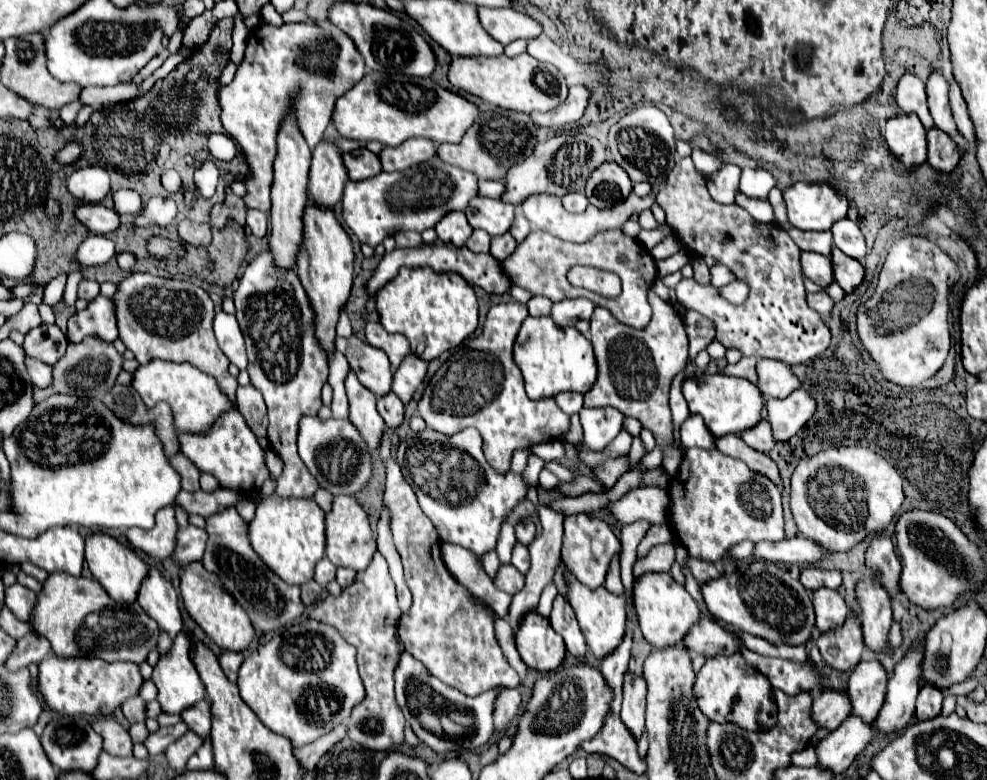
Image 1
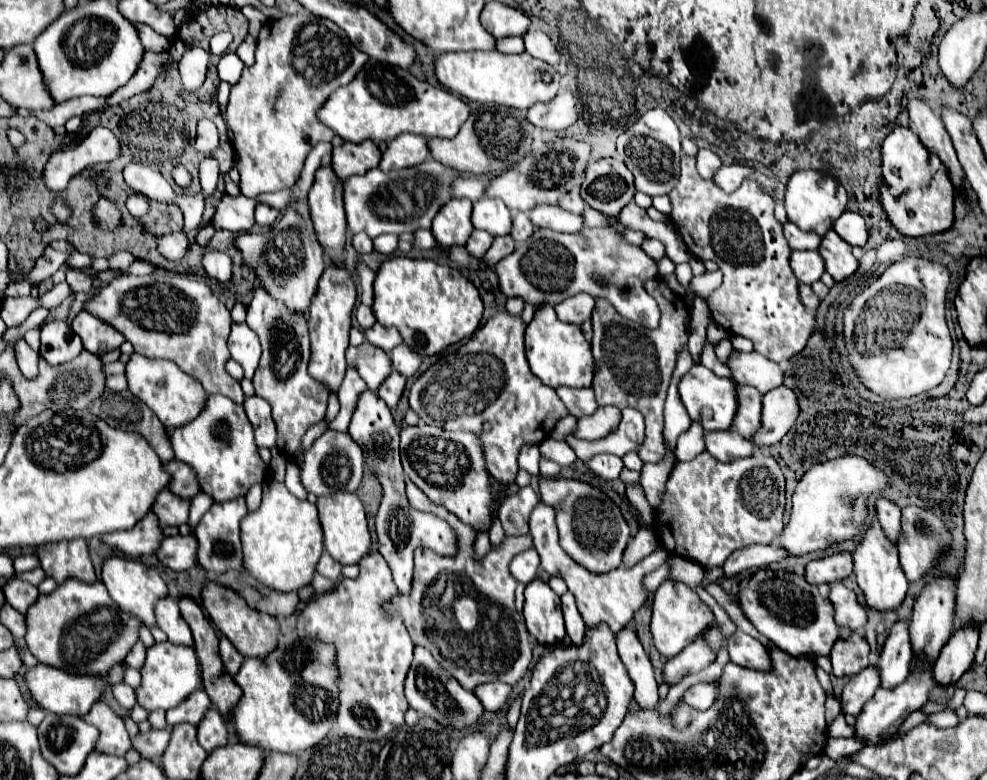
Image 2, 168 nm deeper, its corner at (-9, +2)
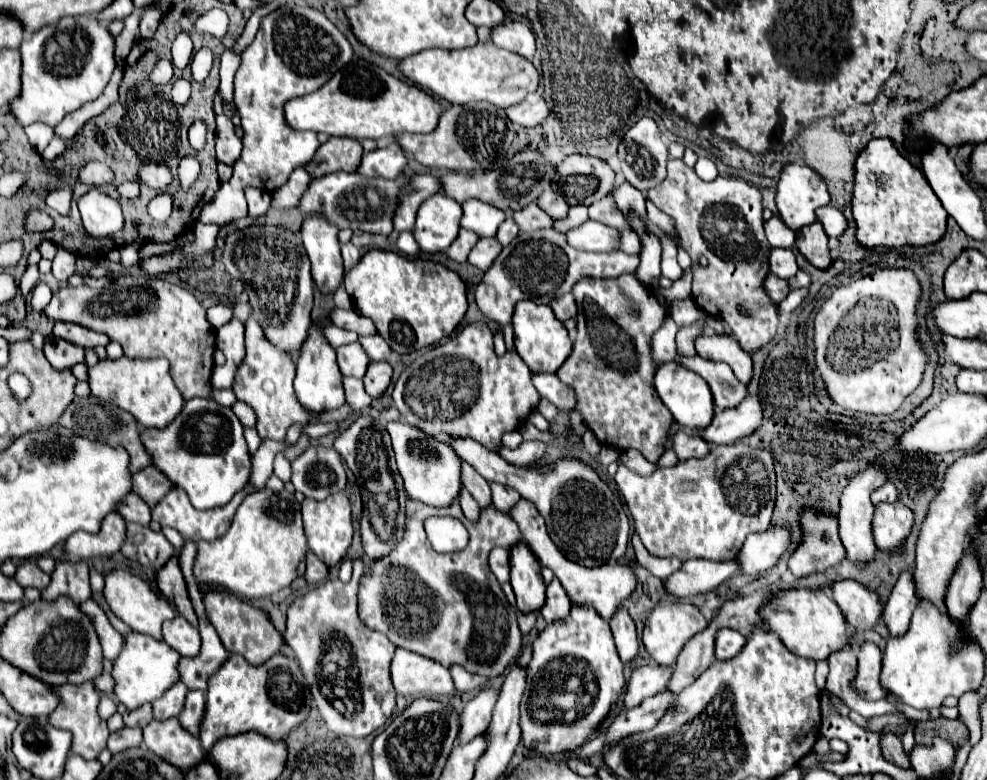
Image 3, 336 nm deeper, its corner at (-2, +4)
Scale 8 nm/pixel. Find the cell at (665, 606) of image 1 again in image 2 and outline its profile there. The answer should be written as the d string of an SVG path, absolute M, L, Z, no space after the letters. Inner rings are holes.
M665 580L655 592L653 592L653 616L651 616L651 634L653 634L653 644L655 648L665 656L677 656L691 640L701 636L705 630L709 630L715 622L713 612L709 610L707 604L701 602L697 592L681 582Z

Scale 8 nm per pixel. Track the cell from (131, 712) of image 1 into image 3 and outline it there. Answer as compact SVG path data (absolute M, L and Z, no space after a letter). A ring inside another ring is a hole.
M102 672L100 676L96 676L96 678L92 680L92 684L96 686L96 690L98 690L98 692L104 692L104 694L112 694L112 676L110 676L110 674Z

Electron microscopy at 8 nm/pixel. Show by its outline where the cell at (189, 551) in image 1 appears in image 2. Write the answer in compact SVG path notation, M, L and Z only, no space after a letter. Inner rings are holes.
M177 534L177 536L167 536L163 540L157 556L165 566L179 572L179 570L197 566L197 548L199 548L199 542L193 534L187 534L187 536Z

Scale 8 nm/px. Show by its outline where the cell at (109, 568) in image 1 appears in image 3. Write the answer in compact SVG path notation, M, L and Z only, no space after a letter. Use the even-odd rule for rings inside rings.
M114 570L106 576L106 588L104 588L104 596L112 608L112 612L124 622L128 624L132 630L140 632L140 634L148 634L156 640L162 640L162 624L166 620L174 620L176 612L170 606L170 602L156 594L150 584L146 584L144 580L136 578L134 574L126 572L126 570Z

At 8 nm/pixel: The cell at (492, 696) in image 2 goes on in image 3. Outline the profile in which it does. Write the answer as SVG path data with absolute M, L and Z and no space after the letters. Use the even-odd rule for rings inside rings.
M452 664L448 670L450 670L450 676L452 676L454 684L456 684L456 690L460 690L460 692L478 690L478 688L484 688L484 684L486 684L486 678L484 676L472 674L472 672L464 670L464 666Z

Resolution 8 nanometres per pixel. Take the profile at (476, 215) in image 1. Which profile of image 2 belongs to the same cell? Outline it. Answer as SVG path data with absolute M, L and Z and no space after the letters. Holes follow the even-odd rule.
M481 198L473 204L473 226L487 230L491 236L507 236L511 232L511 212L499 198Z

